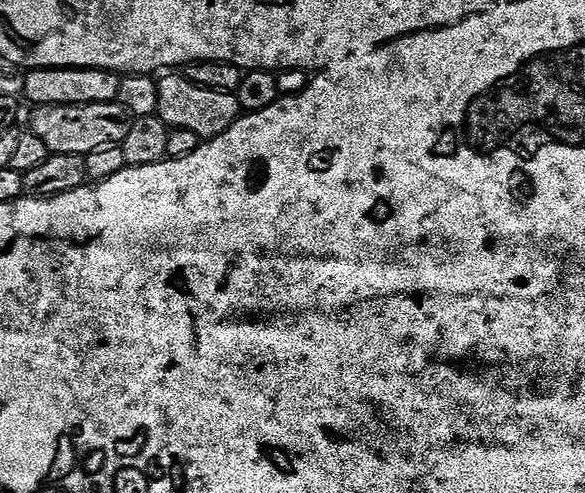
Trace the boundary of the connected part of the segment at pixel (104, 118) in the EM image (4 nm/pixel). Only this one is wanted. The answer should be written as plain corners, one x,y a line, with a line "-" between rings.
118,101
97,104
57,104
37,106
30,111
30,133
39,137
51,154
82,154
86,156
102,146
118,146
129,136
132,124
130,112

